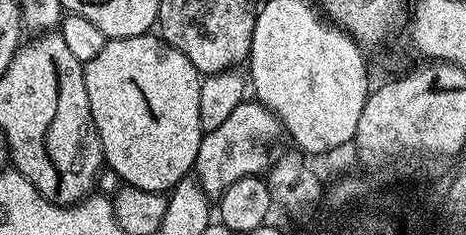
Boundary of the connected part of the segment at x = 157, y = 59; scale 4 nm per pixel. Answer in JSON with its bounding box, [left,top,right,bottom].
[83,33,205,193]

